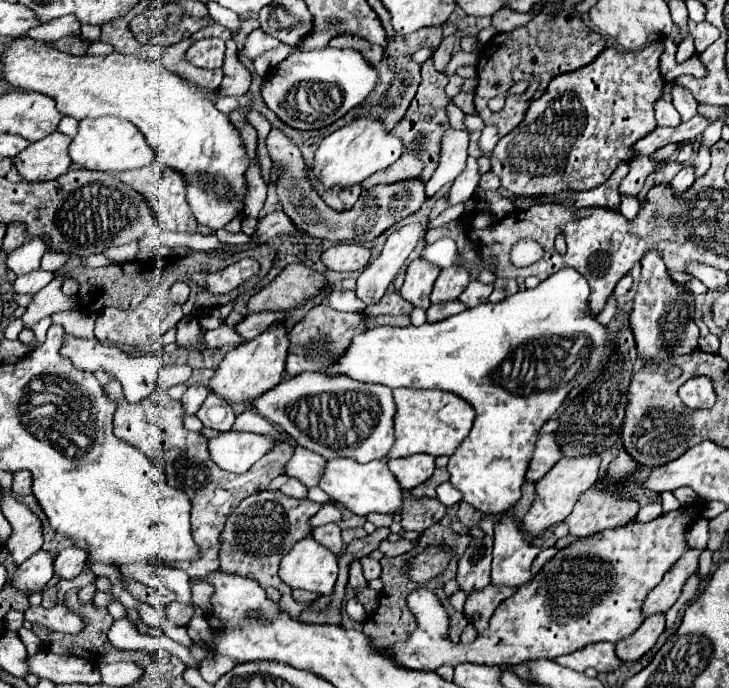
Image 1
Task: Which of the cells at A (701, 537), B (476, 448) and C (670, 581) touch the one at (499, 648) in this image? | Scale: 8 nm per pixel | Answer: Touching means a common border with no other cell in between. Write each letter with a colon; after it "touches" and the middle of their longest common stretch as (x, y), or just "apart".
A: touches (688, 529)
B: touches (524, 583)
C: touches (659, 582)

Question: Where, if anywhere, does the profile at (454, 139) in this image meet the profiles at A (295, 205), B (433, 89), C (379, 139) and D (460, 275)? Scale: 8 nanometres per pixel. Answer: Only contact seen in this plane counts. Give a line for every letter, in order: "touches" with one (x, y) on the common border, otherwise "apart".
A: touches (425, 189)
B: touches (439, 153)
C: apart
D: apart

